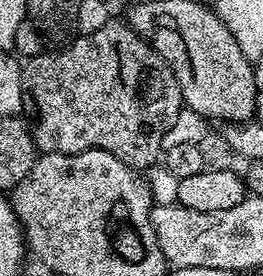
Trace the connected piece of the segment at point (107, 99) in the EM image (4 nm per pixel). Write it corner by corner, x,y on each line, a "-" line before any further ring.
119,18
111,19
93,34
76,35
58,51
44,50
30,57
21,68
21,90
22,115
29,121
31,136
40,153
84,152
96,148
113,154
136,170
147,170
160,159
166,134
185,107
173,70

